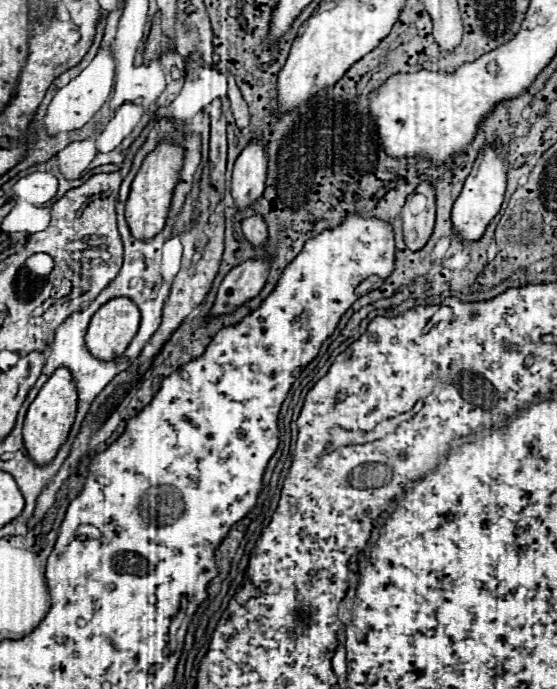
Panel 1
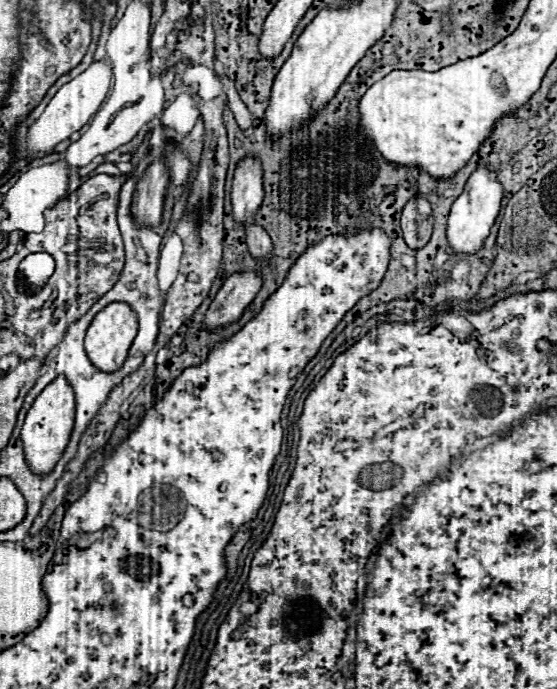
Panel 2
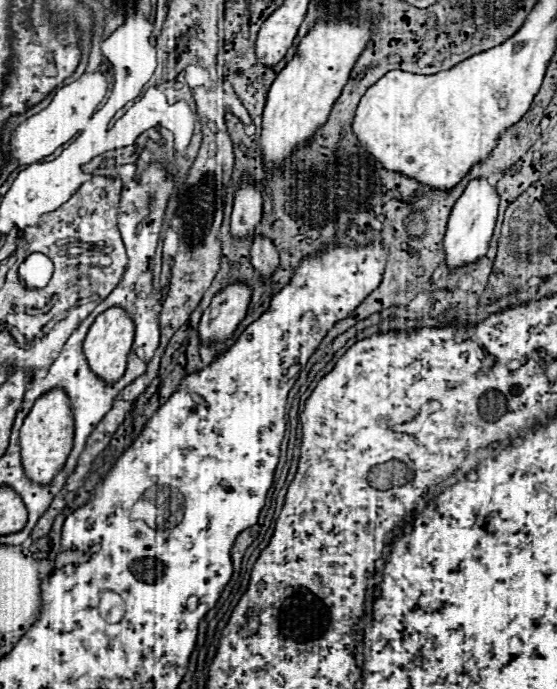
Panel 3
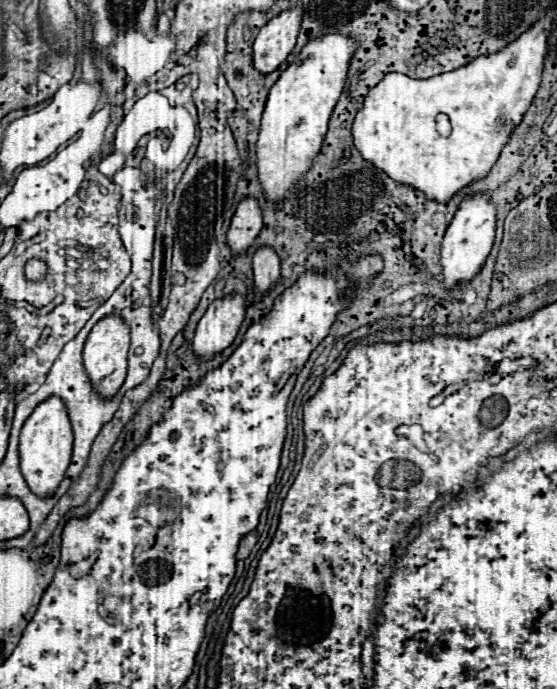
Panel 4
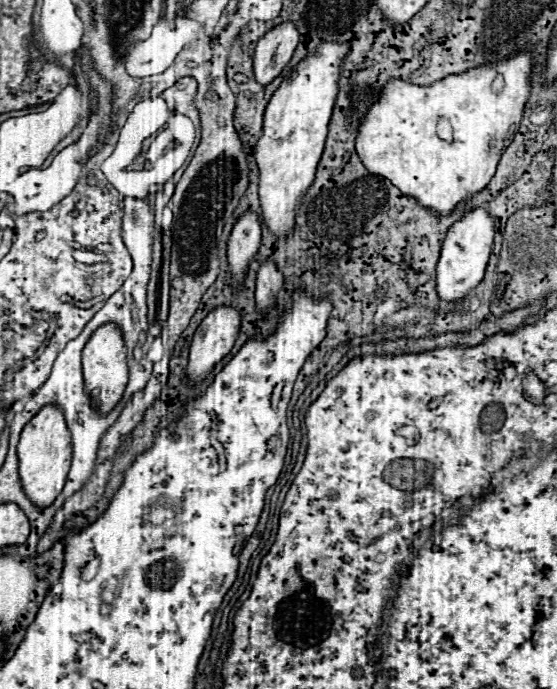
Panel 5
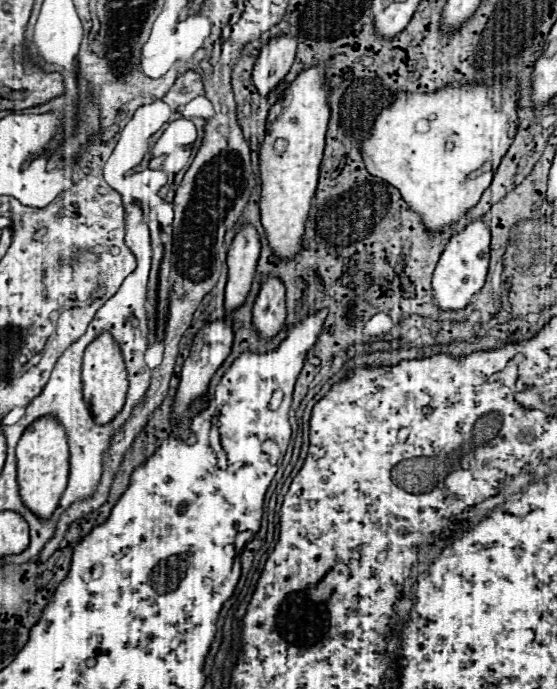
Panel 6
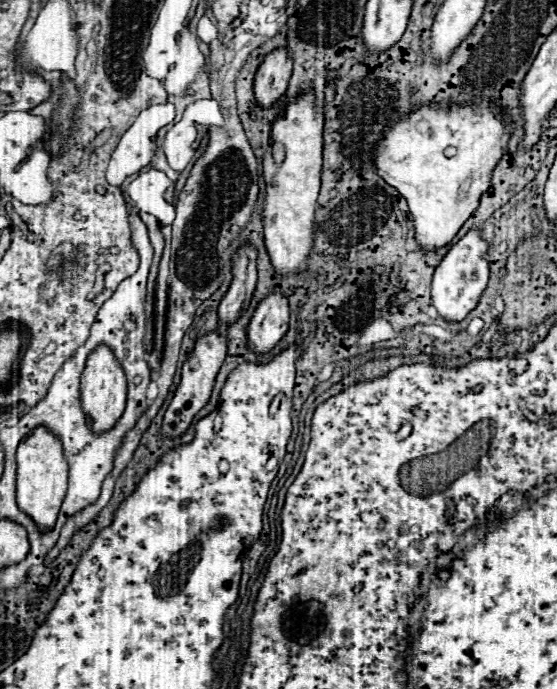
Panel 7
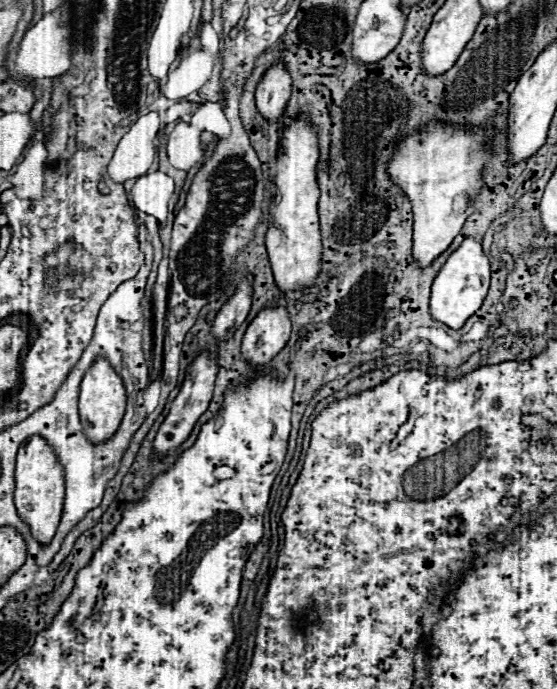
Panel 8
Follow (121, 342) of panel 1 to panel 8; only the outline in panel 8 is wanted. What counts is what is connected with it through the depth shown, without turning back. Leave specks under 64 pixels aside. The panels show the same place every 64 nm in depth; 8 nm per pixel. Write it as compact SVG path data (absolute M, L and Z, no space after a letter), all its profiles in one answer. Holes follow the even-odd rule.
M96 360L92 368L84 374L82 384L80 384L78 412L80 412L80 420L84 426L84 436L92 444L102 444L110 440L110 436L114 436L114 432L118 430L122 422L124 410L126 410L126 390L124 390L120 376L110 368L106 360Z

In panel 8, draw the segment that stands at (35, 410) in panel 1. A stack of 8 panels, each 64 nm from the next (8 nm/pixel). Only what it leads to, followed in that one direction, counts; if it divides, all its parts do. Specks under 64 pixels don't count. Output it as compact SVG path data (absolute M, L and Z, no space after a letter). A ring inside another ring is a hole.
M34 436L18 450L14 504L20 518L30 526L30 532L36 542L50 544L50 540L54 538L54 532L62 516L62 502L64 502L64 468L58 462L54 450L46 444L46 440Z

